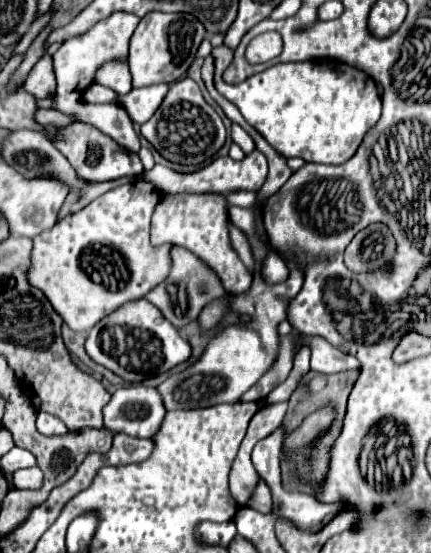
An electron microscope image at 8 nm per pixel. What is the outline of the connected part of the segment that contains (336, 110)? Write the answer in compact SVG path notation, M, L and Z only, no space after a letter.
M226 45L214 47L212 57L218 93L232 101L244 119L284 157L302 157L306 163L340 165L356 153L366 131L380 119L380 97L374 79L346 63L332 59L276 63L244 83L228 85L222 73L232 63L232 49Z

